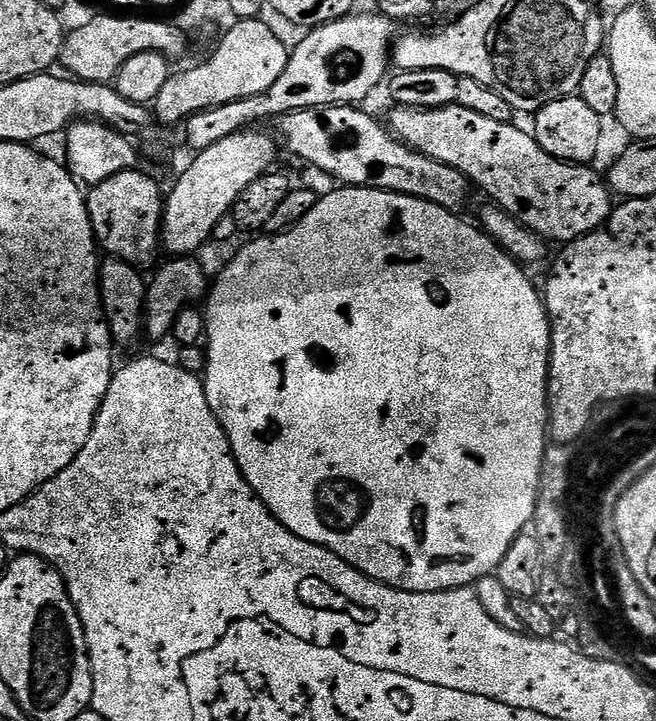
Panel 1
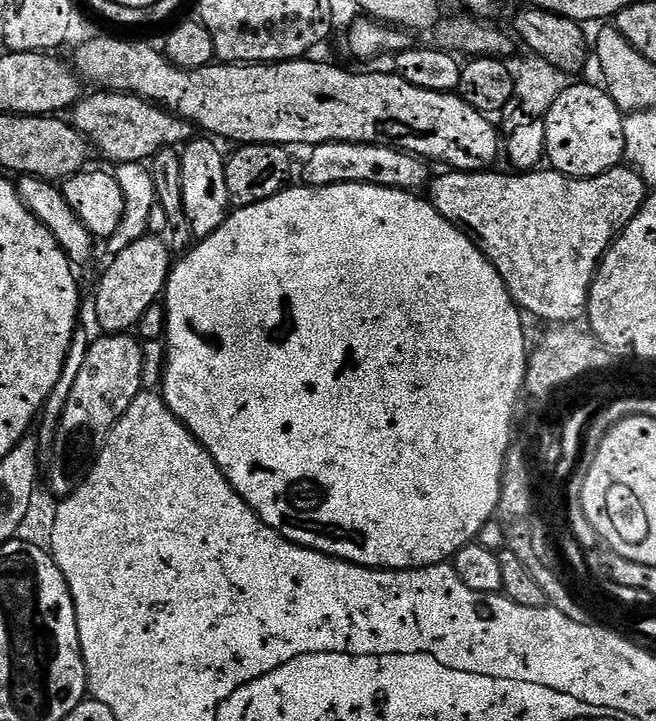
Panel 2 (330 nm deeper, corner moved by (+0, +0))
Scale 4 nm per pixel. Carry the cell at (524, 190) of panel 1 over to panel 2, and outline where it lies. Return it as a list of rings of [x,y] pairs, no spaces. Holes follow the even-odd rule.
[[[100,36],[97,40],[88,40],[84,45],[81,46],[80,49],[76,52],[76,64],[74,63],[74,68],[77,73],[85,81],[88,80],[92,84],[97,84],[95,87],[100,90],[107,90],[110,92],[127,92],[129,96],[141,96],[143,100],[150,100],[154,104],[159,104],[161,108],[167,108],[169,112],[174,112],[176,115],[181,116],[183,120],[187,120],[189,124],[195,126],[197,129],[200,128],[201,133],[211,134],[213,137],[221,136],[224,140],[236,140],[235,143],[237,145],[242,144],[283,144],[285,146],[293,146],[292,144],[304,144],[303,146],[311,146],[313,144],[325,144],[326,142],[354,142],[355,144],[381,144],[382,146],[386,146],[387,148],[396,148],[400,152],[410,152],[413,156],[418,156],[423,158],[425,161],[433,162],[432,160],[437,160],[438,163],[444,164],[440,166],[447,166],[452,170],[459,170],[462,172],[482,172],[493,167],[492,164],[496,160],[496,155],[501,155],[502,152],[502,136],[498,131],[496,133],[496,128],[491,124],[489,117],[485,115],[485,113],[479,112],[478,110],[474,110],[474,106],[470,106],[466,103],[458,94],[453,94],[450,92],[435,92],[434,90],[422,90],[418,86],[410,86],[410,82],[406,82],[402,77],[393,74],[391,71],[388,72],[347,72],[344,68],[339,68],[336,64],[319,64],[318,61],[312,60],[316,58],[305,58],[303,60],[281,60],[279,64],[226,64],[223,62],[213,62],[208,64],[205,68],[179,68],[177,64],[173,64],[171,60],[168,59],[167,55],[163,51],[155,52],[154,49],[151,48],[148,44],[135,44],[132,40],[111,40],[108,36]]]

